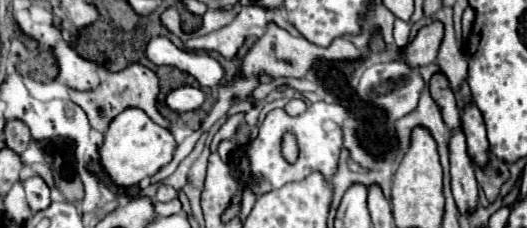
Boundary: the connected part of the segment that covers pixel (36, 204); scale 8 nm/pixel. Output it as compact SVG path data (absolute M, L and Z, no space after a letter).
M33 176L27 178L23 182L25 192L27 192L27 204L31 208L31 212L39 212L45 210L51 204L51 196L49 196L49 186L43 182L43 178Z

